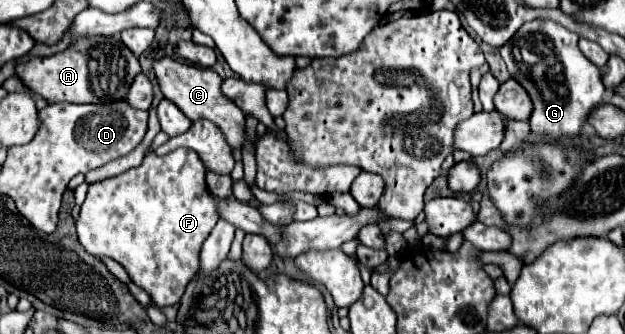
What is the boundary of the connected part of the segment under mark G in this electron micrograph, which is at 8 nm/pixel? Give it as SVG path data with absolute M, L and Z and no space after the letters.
M533 20L523 24L517 34L499 48L511 78L515 78L531 96L531 130L543 132L547 138L579 134L589 112L603 102L605 86L601 84L601 70L579 52L577 40L577 34L557 22Z

